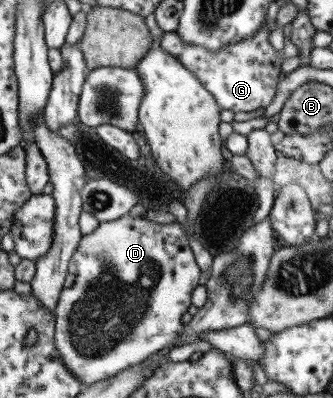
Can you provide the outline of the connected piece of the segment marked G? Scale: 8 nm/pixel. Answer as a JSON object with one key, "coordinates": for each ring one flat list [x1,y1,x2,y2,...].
{"coordinates":[[261,30,254,37,220,48,218,52,210,52,200,46,184,44,175,32,164,32,157,45,196,77,220,109,228,109,232,113,248,113,258,107,266,107,281,80,279,71,282,57,270,47,267,39,268,35]]}

